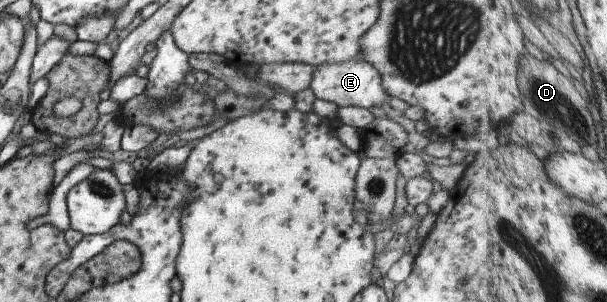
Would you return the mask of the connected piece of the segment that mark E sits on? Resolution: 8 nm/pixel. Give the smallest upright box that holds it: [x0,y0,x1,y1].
[309,57,389,110]

